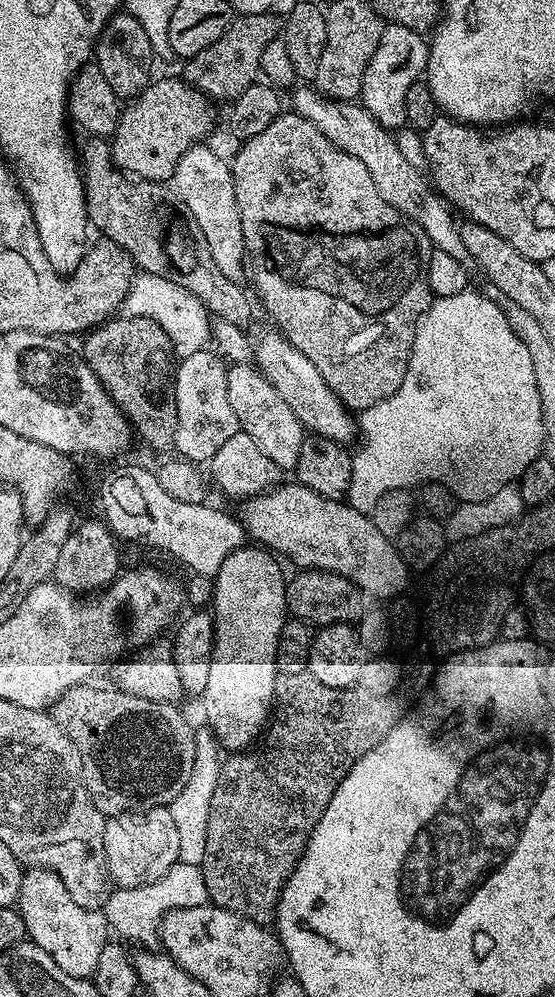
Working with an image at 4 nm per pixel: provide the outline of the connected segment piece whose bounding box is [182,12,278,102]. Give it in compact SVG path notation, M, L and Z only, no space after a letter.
M263 12L253 16L237 15L232 23L225 27L222 38L206 50L202 50L197 56L191 57L182 72L183 79L187 80L196 89L213 101L231 102L236 99L246 86L257 83L261 75L262 54L265 53L266 46L278 36L278 20L272 14Z

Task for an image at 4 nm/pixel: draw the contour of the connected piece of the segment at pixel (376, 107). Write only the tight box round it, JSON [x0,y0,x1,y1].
[359,24,429,130]

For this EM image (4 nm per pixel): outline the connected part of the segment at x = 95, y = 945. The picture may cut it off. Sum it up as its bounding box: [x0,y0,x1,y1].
[18,868,110,980]

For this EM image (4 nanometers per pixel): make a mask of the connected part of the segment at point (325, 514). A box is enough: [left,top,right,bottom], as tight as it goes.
[238,482,410,596]

